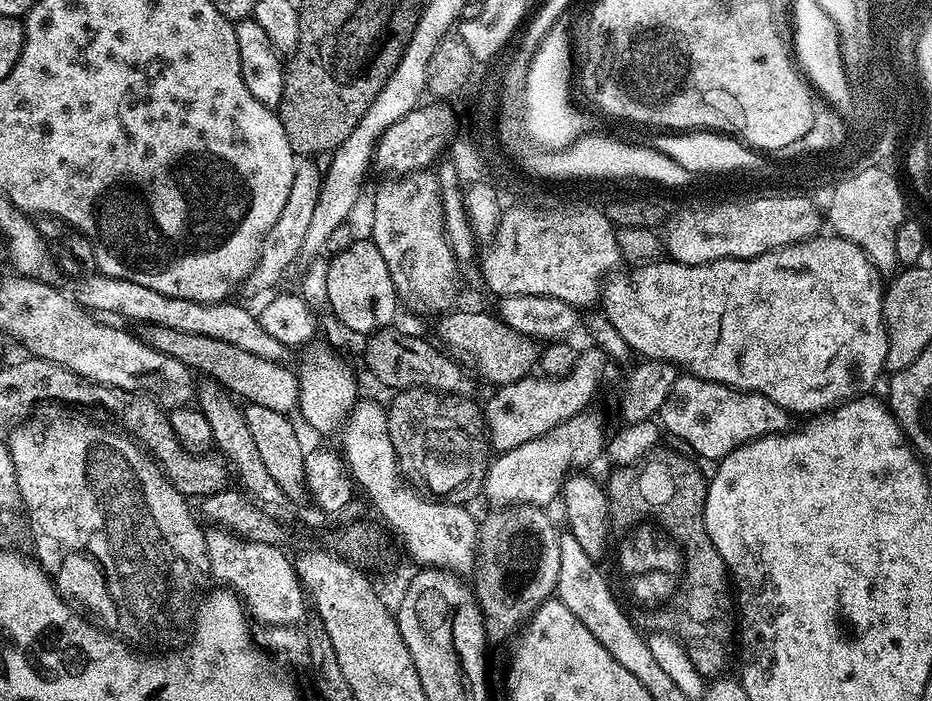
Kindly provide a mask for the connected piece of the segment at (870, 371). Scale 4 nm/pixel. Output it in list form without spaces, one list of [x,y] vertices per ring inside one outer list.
[[[817,234],[810,240],[788,244],[784,248],[756,256],[752,260],[715,260],[709,264],[683,264],[671,258],[657,258],[647,264],[629,267],[629,272],[617,271],[611,277],[613,280],[609,284],[607,281],[602,288],[603,314],[614,324],[615,330],[622,334],[629,349],[633,353],[641,352],[641,357],[668,360],[703,380],[725,384],[742,392],[757,392],[770,398],[770,402],[785,408],[789,414],[816,414],[821,410],[835,408],[837,404],[854,400],[873,391],[872,387],[875,386],[880,372],[885,371],[888,331],[884,325],[884,288],[880,273],[876,271],[870,258],[866,258],[863,250],[854,246],[854,242],[843,240],[835,234],[824,235]]]

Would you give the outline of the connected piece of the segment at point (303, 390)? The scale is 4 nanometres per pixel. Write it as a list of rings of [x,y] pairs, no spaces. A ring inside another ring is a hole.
[[[316,344],[303,349],[304,357],[300,360],[300,402],[298,412],[316,432],[335,433],[341,427],[348,411],[356,404],[356,376],[352,368],[328,344]],[[312,347],[313,348],[310,348]]]

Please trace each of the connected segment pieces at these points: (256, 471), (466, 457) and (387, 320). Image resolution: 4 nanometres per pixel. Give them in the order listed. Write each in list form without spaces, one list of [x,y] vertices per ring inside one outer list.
[[[204,378],[200,382],[201,384],[198,384],[194,392],[194,400],[195,396],[197,400],[195,403],[198,405],[200,413],[206,418],[206,422],[210,422],[212,444],[221,448],[219,451],[226,457],[227,463],[234,469],[235,475],[236,472],[240,475],[239,487],[247,492],[253,500],[265,506],[273,506],[272,504],[283,501],[285,497],[282,490],[276,485],[276,476],[271,476],[266,471],[266,465],[262,462],[262,454],[258,454],[258,446],[254,446],[254,437],[250,434],[250,426],[246,426],[244,408],[238,403],[237,397],[233,396],[231,392],[227,392],[217,380]]]
[[[405,388],[397,391],[393,396],[396,397],[393,398],[392,404],[389,403],[387,405],[388,429],[390,430],[390,442],[394,442],[396,462],[400,465],[400,476],[403,477],[411,487],[415,488],[417,492],[436,502],[467,505],[469,503],[468,500],[474,499],[476,495],[479,497],[484,487],[484,475],[488,472],[488,465],[490,463],[490,441],[481,405],[479,403],[476,405],[474,401],[468,400],[472,398],[469,398],[467,395],[445,394],[436,392],[432,388]]]
[[[370,238],[356,239],[329,259],[326,294],[327,307],[332,307],[333,314],[352,332],[371,334],[395,321],[398,293],[390,278],[390,266],[386,266],[382,250]]]

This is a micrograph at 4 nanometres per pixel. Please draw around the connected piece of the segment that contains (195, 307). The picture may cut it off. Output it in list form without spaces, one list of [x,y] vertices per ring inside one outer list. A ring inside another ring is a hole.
[[[103,274],[93,275],[87,282],[77,284],[80,285],[77,286],[76,292],[74,291],[74,299],[93,313],[109,312],[112,316],[125,316],[128,320],[136,320],[137,325],[157,324],[171,326],[174,330],[186,330],[186,334],[206,334],[206,338],[230,342],[230,346],[238,346],[238,350],[258,354],[258,358],[281,359],[281,344],[270,338],[270,334],[262,330],[259,319],[253,313],[251,316],[240,304],[203,304],[186,298],[170,298],[166,294],[158,294],[158,290],[150,290],[150,286],[138,286],[138,282],[126,282],[126,278],[114,278]]]

